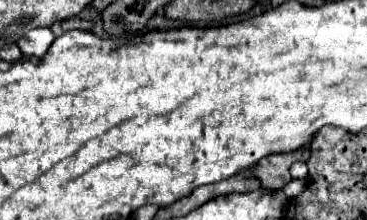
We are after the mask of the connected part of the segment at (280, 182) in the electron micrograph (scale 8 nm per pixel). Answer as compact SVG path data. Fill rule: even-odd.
M309 147L291 151L291 153L269 155L269 157L261 159L251 171L255 173L255 177L261 179L261 187L263 187L263 189L277 191L277 189L283 189L283 187L291 181L289 167L291 167L293 163L297 163L297 161L307 163L307 161L309 161L309 155L311 155L311 149L309 149Z

